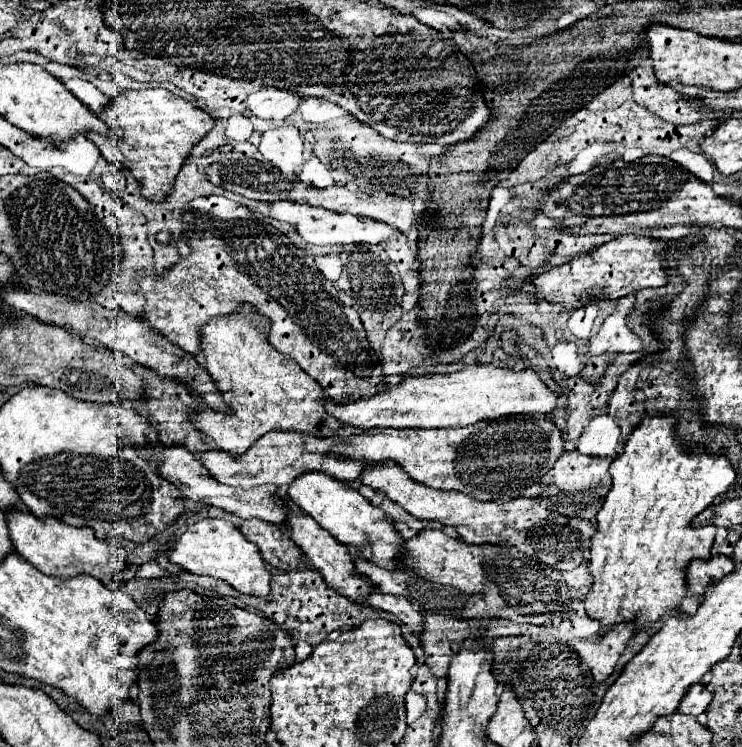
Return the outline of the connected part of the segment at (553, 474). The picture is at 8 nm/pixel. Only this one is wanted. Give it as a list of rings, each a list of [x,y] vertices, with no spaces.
[[[578,451],[562,453],[556,459],[554,467],[542,477],[542,483],[546,485],[542,495],[552,497],[550,503],[552,503],[556,513],[590,521],[600,511],[600,507],[602,507],[602,503],[610,491],[610,485],[612,485],[612,479],[608,473],[610,463],[612,463],[612,459],[596,459],[596,457],[580,455]]]

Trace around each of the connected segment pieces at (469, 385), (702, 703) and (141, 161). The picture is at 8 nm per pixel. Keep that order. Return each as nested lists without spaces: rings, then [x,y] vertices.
[[[468,365],[464,371],[452,373],[452,375],[426,375],[426,377],[404,377],[404,381],[400,385],[388,385],[388,391],[382,391],[380,395],[374,395],[372,399],[360,399],[360,403],[346,403],[344,407],[340,407],[340,403],[332,403],[328,401],[328,411],[332,411],[332,415],[336,415],[336,419],[340,419],[342,423],[354,425],[354,427],[362,427],[362,429],[372,429],[372,427],[412,427],[412,429],[440,429],[440,427],[466,427],[466,425],[474,425],[478,421],[484,419],[498,419],[504,415],[548,415],[554,411],[558,401],[558,395],[554,391],[550,391],[544,381],[532,371],[532,369],[524,369],[524,371],[512,371],[512,369],[500,369],[494,365]]]
[[[698,683],[696,687],[692,687],[692,691],[688,691],[688,695],[684,695],[678,711],[686,715],[700,715],[708,709],[710,703],[712,703],[712,693]]]
[[[146,89],[146,91],[126,91],[118,97],[108,113],[98,113],[110,127],[122,129],[122,141],[116,143],[104,135],[88,133],[90,141],[94,141],[102,155],[110,163],[120,163],[134,173],[134,179],[140,183],[142,197],[150,201],[164,201],[172,185],[180,173],[180,167],[188,159],[192,147],[202,141],[214,127],[212,117],[198,109],[194,103],[184,101],[172,95],[166,89]]]

